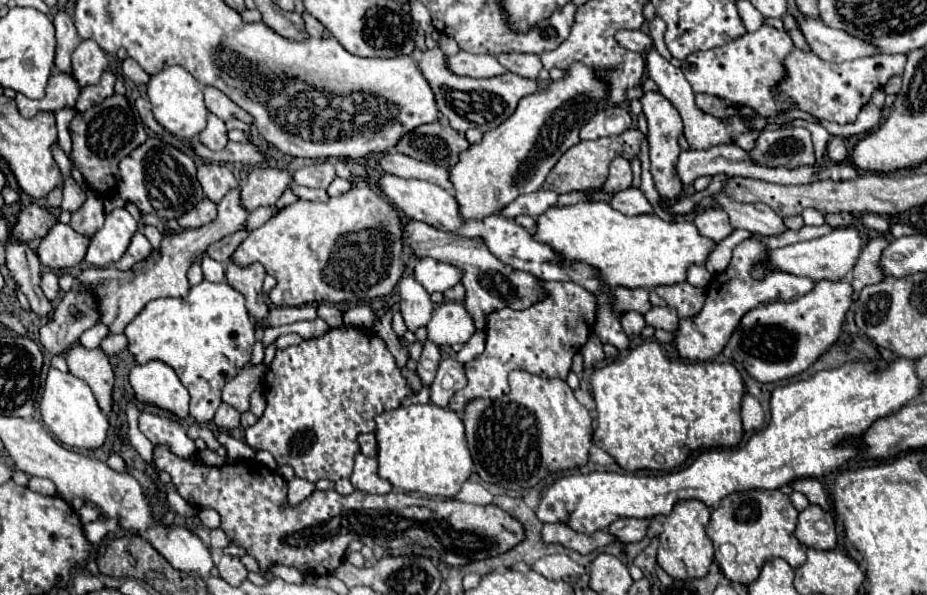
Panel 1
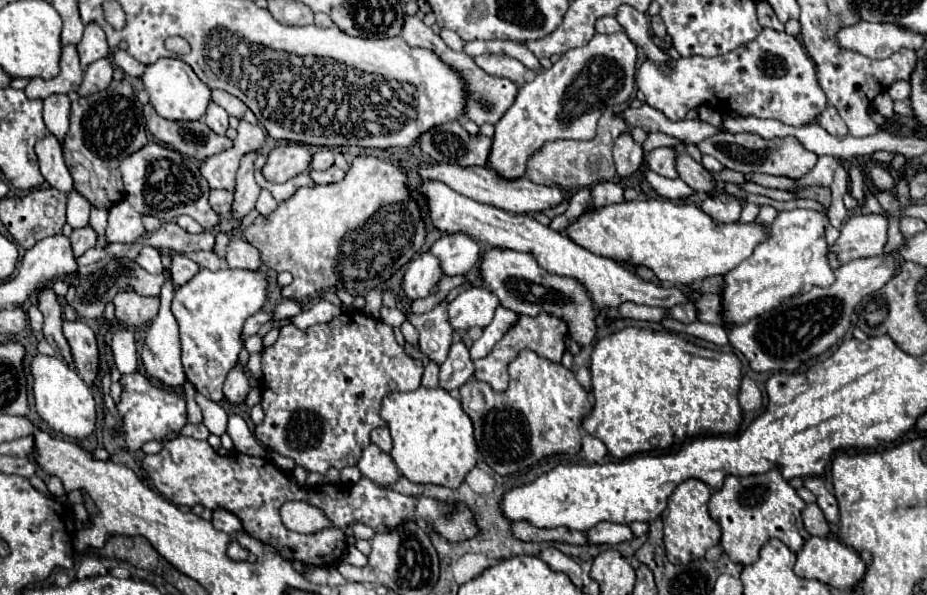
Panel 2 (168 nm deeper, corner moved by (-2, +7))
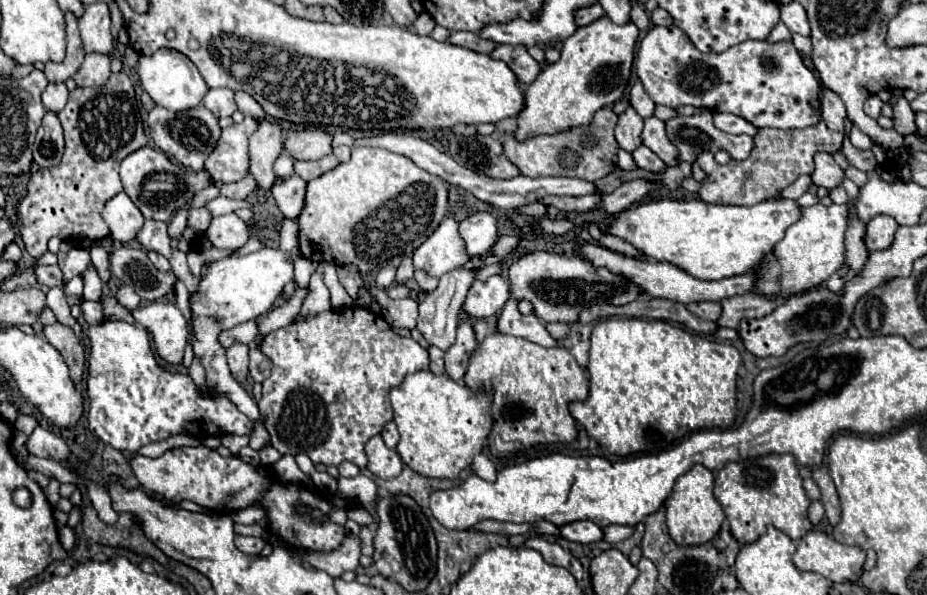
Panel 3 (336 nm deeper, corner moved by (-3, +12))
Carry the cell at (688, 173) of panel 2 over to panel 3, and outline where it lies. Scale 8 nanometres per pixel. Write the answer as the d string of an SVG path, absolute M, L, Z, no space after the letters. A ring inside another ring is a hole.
M651 116L645 120L645 128L641 134L641 140L647 148L651 148L667 166L677 166L679 164L679 150L677 146L667 138L665 122Z

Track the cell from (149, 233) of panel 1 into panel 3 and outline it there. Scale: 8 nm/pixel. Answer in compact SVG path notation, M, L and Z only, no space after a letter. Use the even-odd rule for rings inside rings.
M161 300L135 310L133 316L151 332L157 354L167 364L179 366L189 336L187 320L183 318L181 310L175 304Z

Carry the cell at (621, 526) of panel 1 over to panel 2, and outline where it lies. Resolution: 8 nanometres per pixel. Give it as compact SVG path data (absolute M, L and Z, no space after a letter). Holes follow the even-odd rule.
M608 521L594 525L584 535L586 535L586 539L588 539L590 545L600 545L600 543L618 545L618 543L630 541L634 537L628 525L618 525L618 523L608 523Z

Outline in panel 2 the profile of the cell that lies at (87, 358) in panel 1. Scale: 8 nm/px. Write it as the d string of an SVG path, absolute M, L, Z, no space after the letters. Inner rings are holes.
M64 319L64 337L72 347L78 375L82 375L86 385L92 385L98 371L98 345L96 345L94 331L82 321Z

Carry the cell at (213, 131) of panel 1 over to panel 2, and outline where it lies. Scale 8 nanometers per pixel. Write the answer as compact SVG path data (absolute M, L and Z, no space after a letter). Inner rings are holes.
M210 101L210 105L208 105L206 115L204 115L202 121L204 121L212 131L216 131L216 133L220 133L220 135L224 135L224 131L228 129L228 113L226 113L226 109L222 109L220 105L216 105L214 101Z

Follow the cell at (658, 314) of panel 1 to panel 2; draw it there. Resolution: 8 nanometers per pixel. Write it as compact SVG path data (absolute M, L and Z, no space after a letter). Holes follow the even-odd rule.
M682 303L678 307L672 307L672 309L668 309L668 315L682 323L694 323L698 319L698 311L696 311L694 303Z

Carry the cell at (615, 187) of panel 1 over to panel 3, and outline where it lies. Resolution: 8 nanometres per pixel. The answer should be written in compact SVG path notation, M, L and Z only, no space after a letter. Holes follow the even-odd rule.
M625 110L619 116L619 124L615 128L615 138L619 142L619 148L633 152L641 146L641 132L643 132L643 118L633 110Z

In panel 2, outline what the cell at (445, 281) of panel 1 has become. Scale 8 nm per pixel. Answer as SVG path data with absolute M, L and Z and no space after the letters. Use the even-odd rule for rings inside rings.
M466 233L442 235L430 249L442 263L446 275L466 275L480 259L480 243Z

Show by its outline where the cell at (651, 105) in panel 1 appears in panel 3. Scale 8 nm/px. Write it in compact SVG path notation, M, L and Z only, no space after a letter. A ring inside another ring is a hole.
M655 26L641 40L637 52L637 76L643 82L649 98L655 104L663 104L669 108L677 106L699 106L707 110L719 110L737 114L759 128L779 128L779 130L795 130L815 126L821 118L821 108L813 106L819 102L819 80L801 56L801 52L793 46L791 40L767 42L767 40L747 40L723 54L703 54L691 46L689 38L677 26Z

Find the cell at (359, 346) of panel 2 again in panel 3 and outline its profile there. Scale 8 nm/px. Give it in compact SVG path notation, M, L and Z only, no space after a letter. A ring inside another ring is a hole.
M349 306L347 308L347 316L343 314L343 310L329 310L329 312L323 312L319 316L313 316L313 318L307 318L305 322L293 322L285 328L279 328L275 332L269 332L263 342L261 342L261 352L273 362L273 370L271 370L271 376L263 382L263 398L259 400L259 412L267 418L265 420L265 426L269 430L269 436L271 436L271 444L273 448L277 448L281 454L307 454L313 464L333 464L333 466L339 466L341 462L349 460L353 464L357 464L359 468L365 468L367 464L367 456L365 456L365 444L371 436L379 434L383 430L383 426L393 420L393 408L389 404L389 390L393 386L399 386L399 382L403 382L403 378L407 374L413 374L413 372L419 372L419 370L429 370L429 352L417 344L413 338L403 338L399 334L393 332L393 328L385 322L383 316L367 310L367 308L355 308L355 306Z

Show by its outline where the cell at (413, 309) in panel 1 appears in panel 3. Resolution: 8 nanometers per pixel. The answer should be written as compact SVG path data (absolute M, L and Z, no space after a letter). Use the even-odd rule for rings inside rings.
M445 218L437 230L413 252L415 270L423 270L427 276L435 278L459 268L467 260L469 256L463 254L463 242L459 242L455 218Z

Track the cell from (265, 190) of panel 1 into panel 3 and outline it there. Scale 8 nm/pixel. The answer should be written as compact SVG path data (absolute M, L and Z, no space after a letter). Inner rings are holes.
M315 128L289 130L283 144L293 160L319 160L331 154L331 134Z

